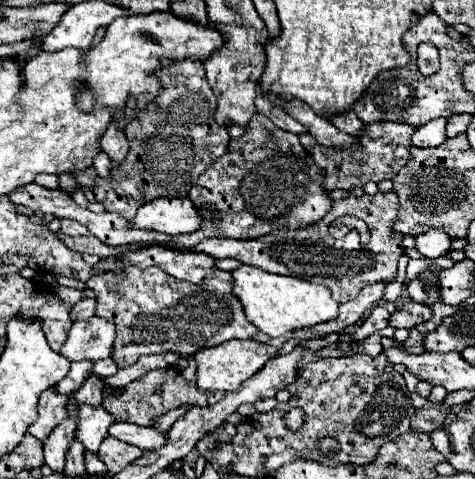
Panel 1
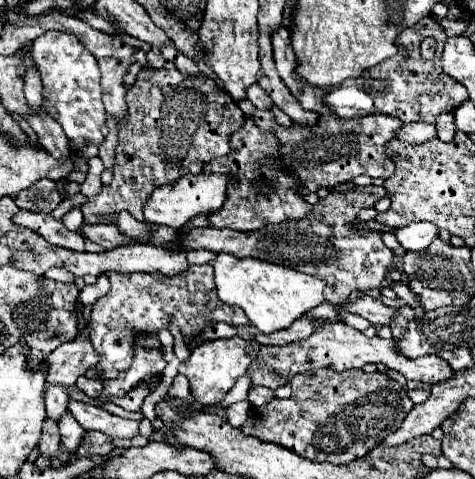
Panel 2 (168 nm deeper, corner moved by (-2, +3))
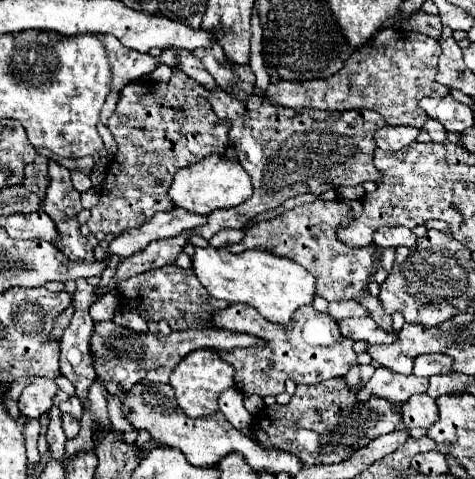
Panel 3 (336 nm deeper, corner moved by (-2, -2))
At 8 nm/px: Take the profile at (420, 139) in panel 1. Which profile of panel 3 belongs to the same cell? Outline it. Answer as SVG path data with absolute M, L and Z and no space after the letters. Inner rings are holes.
M386 125L382 131L378 131L376 145L380 149L386 149L386 151L400 151L400 149L408 147L410 143L414 143L416 137L418 137L416 127L392 127L392 125Z

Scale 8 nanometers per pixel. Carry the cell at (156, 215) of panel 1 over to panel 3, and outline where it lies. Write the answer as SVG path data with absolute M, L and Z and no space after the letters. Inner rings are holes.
M212 155L212 157L202 159L196 165L180 169L174 175L172 187L168 191L168 197L174 207L180 207L194 215L208 215L214 209L236 207L242 201L246 201L250 195L252 195L252 183L250 183L248 173L242 169L240 163L222 159L222 155Z

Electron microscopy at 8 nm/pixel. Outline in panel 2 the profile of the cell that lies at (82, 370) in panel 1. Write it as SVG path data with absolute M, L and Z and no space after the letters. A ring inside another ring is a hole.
M50 386L46 390L46 400L44 400L44 404L46 404L46 416L50 420L58 422L62 418L62 414L66 414L66 410L68 410L68 400L70 398L68 398L64 386Z

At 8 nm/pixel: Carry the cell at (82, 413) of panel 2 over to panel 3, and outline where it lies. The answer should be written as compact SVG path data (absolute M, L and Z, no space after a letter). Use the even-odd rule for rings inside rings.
M70 397L66 403L60 403L60 411L62 413L70 413L76 419L80 419L82 417L82 403L80 403L78 397Z

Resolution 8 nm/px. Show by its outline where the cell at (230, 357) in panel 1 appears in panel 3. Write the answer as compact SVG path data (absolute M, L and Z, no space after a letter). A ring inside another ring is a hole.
M198 349L186 355L186 359L178 363L170 375L170 385L176 393L178 405L190 417L212 417L218 413L218 397L234 385L234 367L218 353L218 349Z

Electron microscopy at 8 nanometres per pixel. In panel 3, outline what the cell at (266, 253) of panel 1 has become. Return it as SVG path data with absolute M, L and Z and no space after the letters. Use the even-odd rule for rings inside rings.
M316 201L298 205L290 211L284 211L280 217L262 221L246 231L246 237L240 243L228 243L222 249L232 253L242 253L248 249L264 249L278 257L286 257L316 277L316 293L326 301L346 301L346 299L364 299L368 295L368 283L376 273L376 243L368 247L350 247L336 237L340 221L350 215L352 207L342 201Z

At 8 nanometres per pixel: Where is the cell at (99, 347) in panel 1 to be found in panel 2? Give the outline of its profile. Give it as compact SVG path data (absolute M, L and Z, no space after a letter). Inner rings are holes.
M86 330L84 334L78 334L72 342L58 346L52 354L46 356L46 386L72 386L76 378L84 376L84 372L96 362L98 354L94 352Z

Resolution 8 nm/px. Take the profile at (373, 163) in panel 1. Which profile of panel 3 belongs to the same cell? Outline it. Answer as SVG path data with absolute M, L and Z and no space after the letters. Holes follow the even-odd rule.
M172 49L172 51L176 53L176 57L180 57L178 59L180 71L186 73L196 83L208 87L214 113L222 119L232 121L230 141L238 149L240 165L246 167L246 173L252 179L254 193L250 199L246 199L237 207L212 211L210 215L206 215L206 223L200 225L198 229L182 231L172 239L154 241L150 243L150 247L146 247L146 251L122 259L118 273L114 275L106 291L112 291L118 279L122 281L132 275L174 263L176 257L184 251L184 245L190 243L194 235L200 235L208 241L222 229L241 229L258 213L272 211L290 197L302 193L320 195L324 191L338 189L344 185L360 185L364 181L382 179L382 173L372 163L372 151L376 147L374 133L386 127L382 115L376 115L374 111L344 111L342 115L326 115L326 111L294 111L282 105L266 103L260 97L252 97L250 101L238 101L216 85L216 81L202 67L200 59L196 59L192 53L182 49Z

